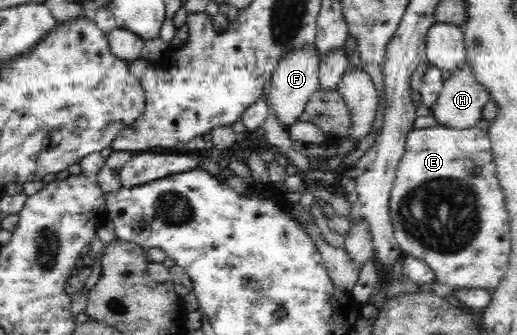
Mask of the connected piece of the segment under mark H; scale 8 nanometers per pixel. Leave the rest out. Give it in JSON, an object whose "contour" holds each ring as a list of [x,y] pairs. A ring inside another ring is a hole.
{"contour":[[[467,62],[444,82],[439,95],[438,101],[435,101],[434,107],[431,107],[429,111],[436,117],[438,125],[456,129],[468,129],[477,125],[477,121],[483,118],[484,107],[492,101],[489,91],[483,85],[479,85],[471,65]]]}

